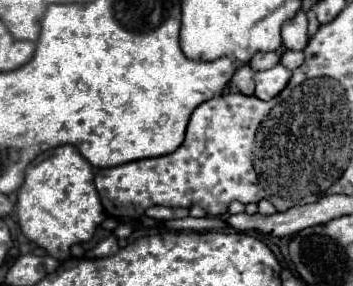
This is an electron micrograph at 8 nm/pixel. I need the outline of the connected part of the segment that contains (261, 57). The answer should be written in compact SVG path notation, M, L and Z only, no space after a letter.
M257 53L251 61L249 61L249 65L251 65L251 69L253 71L261 71L261 69L271 69L271 67L275 67L277 63L281 61L281 55L279 53Z

